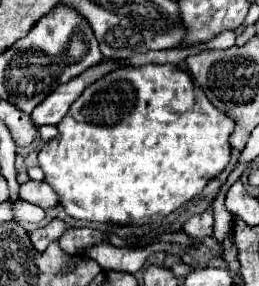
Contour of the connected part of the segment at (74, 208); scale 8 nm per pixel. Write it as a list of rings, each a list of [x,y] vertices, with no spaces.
[[[176,64],[116,68],[92,82],[92,86],[76,98],[58,124],[58,136],[46,142],[38,152],[38,164],[70,218],[86,222],[152,224],[184,208],[226,168],[232,130],[234,122],[216,110],[204,90]]]

